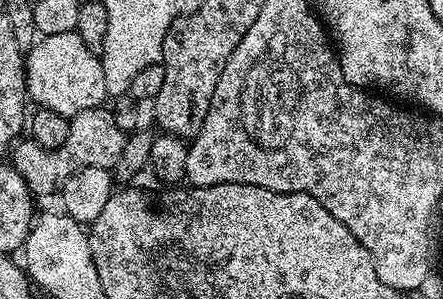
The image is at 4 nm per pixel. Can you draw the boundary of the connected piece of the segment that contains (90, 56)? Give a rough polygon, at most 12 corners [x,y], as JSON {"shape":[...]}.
{"shape":[[75,30],[27,51],[29,99],[69,120],[109,97]]}

